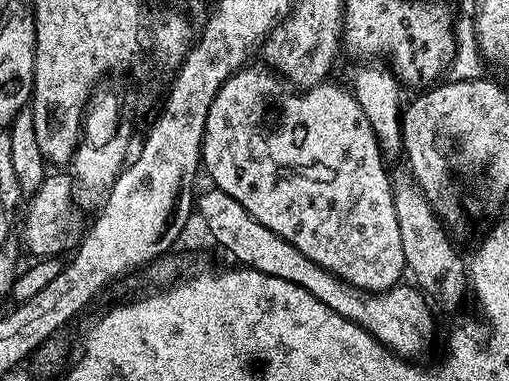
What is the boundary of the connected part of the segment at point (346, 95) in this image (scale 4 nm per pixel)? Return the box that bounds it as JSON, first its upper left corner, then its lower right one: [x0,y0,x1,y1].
[201,67,406,293]

